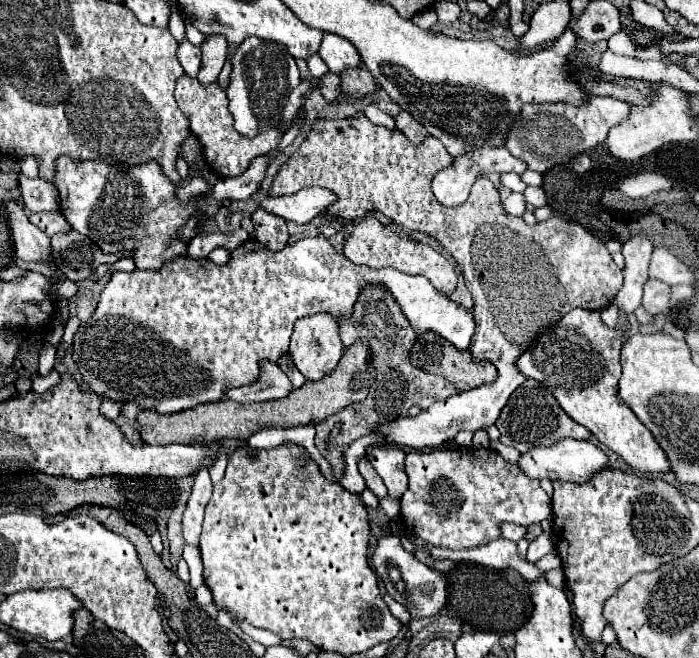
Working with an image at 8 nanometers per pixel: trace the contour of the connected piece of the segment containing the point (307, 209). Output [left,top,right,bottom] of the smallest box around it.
[262,186,336,224]

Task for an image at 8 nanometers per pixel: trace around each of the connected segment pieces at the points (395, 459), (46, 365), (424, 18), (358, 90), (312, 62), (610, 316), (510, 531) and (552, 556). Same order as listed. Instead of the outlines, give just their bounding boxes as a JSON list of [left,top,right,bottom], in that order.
[[370,450,408,498],[38,342,56,374],[412,8,436,30],[342,68,376,98],[307,54,329,79],[600,306,620,328],[502,524,526,542],[536,552,562,572]]

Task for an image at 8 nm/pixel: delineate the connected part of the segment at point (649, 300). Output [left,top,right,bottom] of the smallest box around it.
[642,278,670,316]

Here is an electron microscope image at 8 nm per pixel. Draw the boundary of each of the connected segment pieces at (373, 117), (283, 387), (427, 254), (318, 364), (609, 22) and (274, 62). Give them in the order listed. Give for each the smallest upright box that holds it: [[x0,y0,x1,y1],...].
[[364,104,396,130],[224,360,292,404],[344,218,456,294],[290,312,344,380],[572,2,620,42],[230,38,300,136]]

